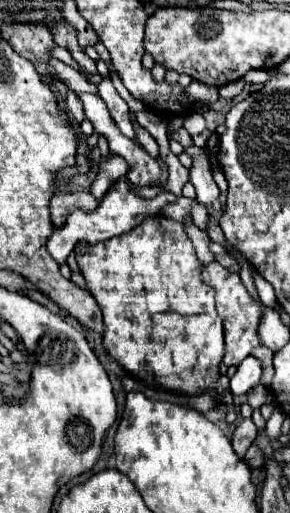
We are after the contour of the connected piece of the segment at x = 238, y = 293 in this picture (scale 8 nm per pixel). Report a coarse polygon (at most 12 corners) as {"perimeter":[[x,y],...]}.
{"perimeter":[[217,262],[201,280],[215,290],[227,366],[259,348],[261,306],[239,274]]}

